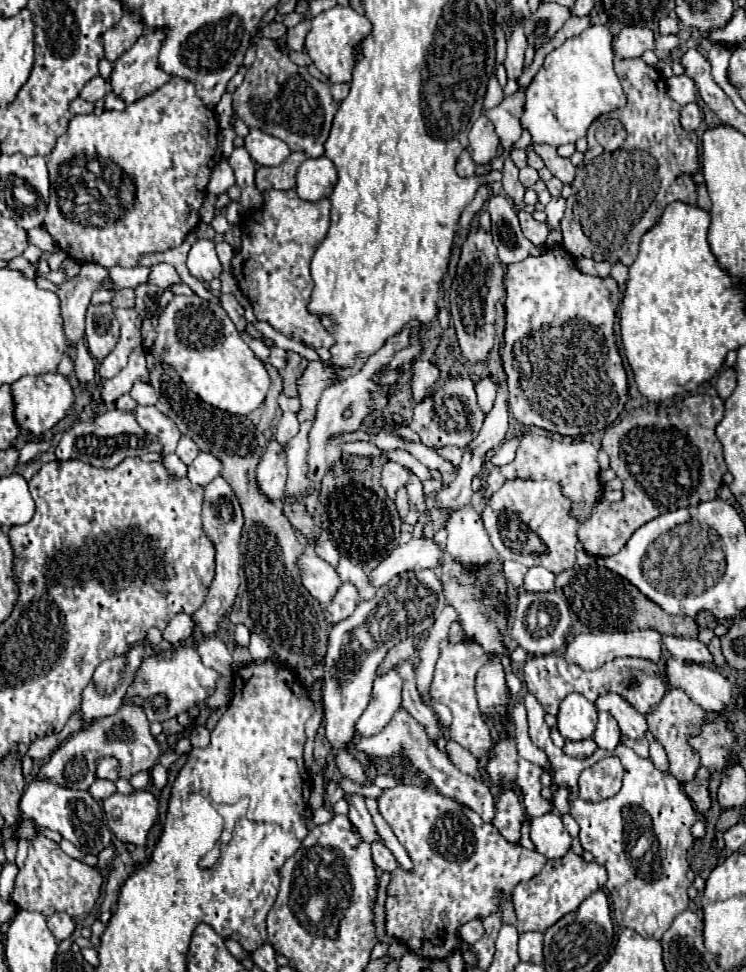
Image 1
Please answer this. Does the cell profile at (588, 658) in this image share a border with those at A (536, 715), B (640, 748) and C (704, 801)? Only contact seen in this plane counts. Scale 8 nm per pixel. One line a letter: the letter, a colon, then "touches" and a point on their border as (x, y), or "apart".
A: apart
B: apart
C: apart

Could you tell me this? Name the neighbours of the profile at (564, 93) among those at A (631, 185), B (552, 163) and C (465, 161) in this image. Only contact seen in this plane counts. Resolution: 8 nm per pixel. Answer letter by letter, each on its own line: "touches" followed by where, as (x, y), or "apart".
A: touches (622, 89)
B: touches (545, 143)
C: apart

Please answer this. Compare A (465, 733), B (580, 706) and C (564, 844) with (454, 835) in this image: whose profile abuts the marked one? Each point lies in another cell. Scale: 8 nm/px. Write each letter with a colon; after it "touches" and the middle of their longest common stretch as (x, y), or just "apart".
A: apart
B: apart
C: touches (540, 853)

